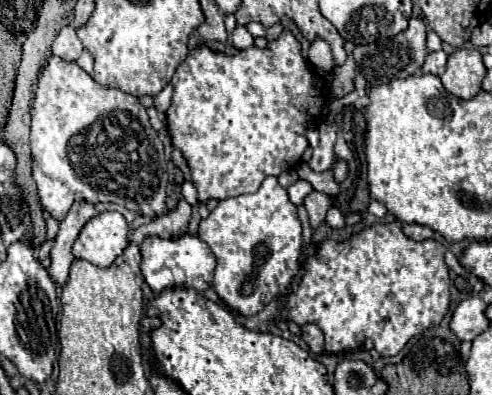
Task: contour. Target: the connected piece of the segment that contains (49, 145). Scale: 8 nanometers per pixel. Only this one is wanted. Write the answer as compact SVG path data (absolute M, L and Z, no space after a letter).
M51 56L43 68L31 106L31 176L37 184L39 204L45 214L63 220L73 202L113 202L141 216L165 216L167 208L167 162L163 144L149 124L145 106L131 94L97 84L77 62Z

